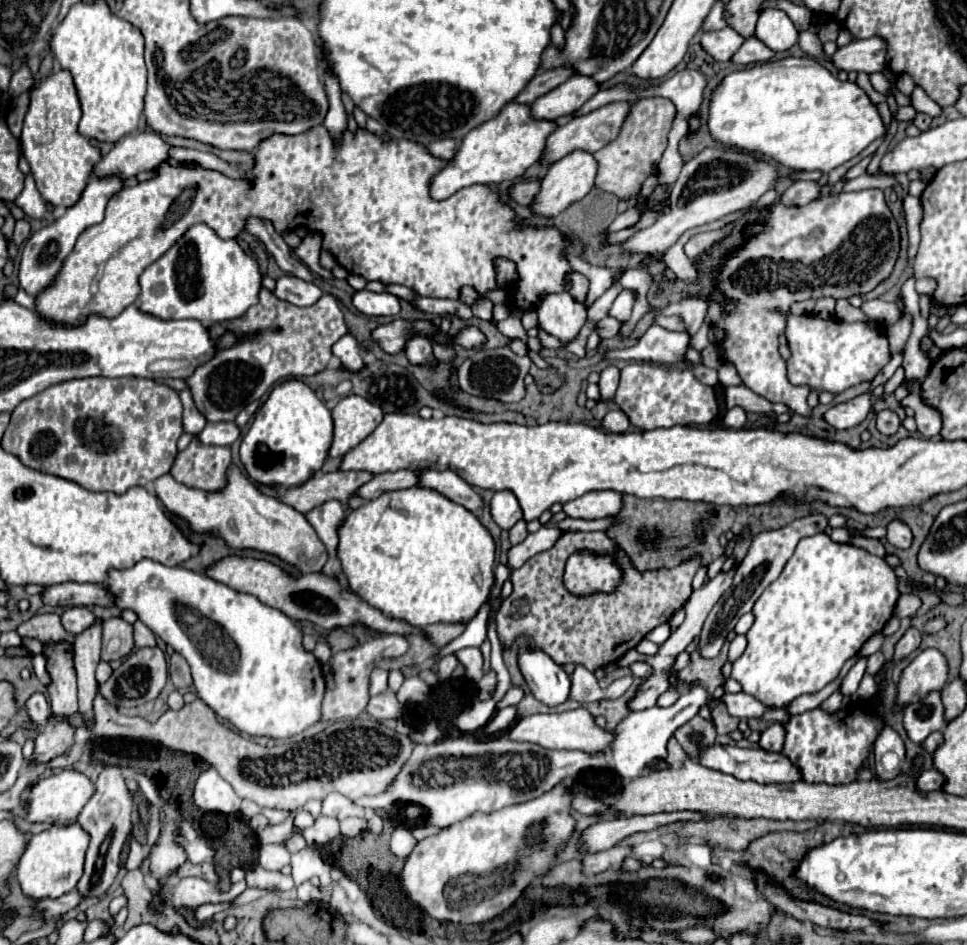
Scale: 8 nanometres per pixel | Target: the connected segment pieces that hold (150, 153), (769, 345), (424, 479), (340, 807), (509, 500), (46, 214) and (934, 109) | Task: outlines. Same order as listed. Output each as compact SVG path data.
M135 132L125 136L93 168L95 178L133 178L143 170L153 170L167 160L169 146L155 132Z
M859 190L859 192L839 192L811 200L805 206L783 204L777 200L771 208L761 210L759 220L743 228L743 240L739 246L731 248L723 256L723 264L713 278L713 290L717 290L723 300L707 300L709 308L705 322L723 330L723 338L717 342L717 350L723 362L733 364L743 384L755 394L767 398L769 402L781 402L791 412L807 416L811 408L807 404L807 386L795 386L787 378L787 362L779 354L779 336L785 334L787 318L791 316L791 304L809 298L851 298L863 296L875 290L883 280L887 280L897 264L901 252L899 224L895 222L883 190Z
M425 470L425 472L421 472L421 484L419 486L435 488L437 492L441 492L449 500L465 506L471 512L477 512L483 508L481 496L473 490L471 484L467 484L461 476L457 476L457 472Z
M331 794L323 802L323 816L331 816L331 818L337 818L341 822L341 820L353 816L353 814L361 814L361 808L355 802L347 800L339 794Z
M495 492L491 500L491 514L503 530L513 528L523 518L521 506L513 492Z
M31 174L25 176L25 188L23 188L23 192L19 194L19 198L15 200L15 204L17 204L19 208L23 208L23 212L25 212L27 216L31 216L31 218L44 218L49 223L55 220L53 214L45 208L45 202L41 200L39 192L35 190L35 182L33 182Z
M915 88L915 92L913 92L913 96L911 96L911 104L919 110L919 112L923 112L923 114L929 114L931 118L935 118L935 116L941 116L941 112L943 112L943 108L937 104L937 102L933 102L921 88Z

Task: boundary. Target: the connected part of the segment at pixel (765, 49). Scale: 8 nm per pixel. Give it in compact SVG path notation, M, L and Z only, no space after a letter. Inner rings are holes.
M751 36L737 50L737 54L733 56L733 62L737 62L737 64L757 64L757 62L769 62L773 56L775 56L775 52L769 46L765 46L761 40Z

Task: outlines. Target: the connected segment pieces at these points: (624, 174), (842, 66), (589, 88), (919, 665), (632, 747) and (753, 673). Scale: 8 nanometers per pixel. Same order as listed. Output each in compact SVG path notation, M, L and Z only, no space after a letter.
M645 98L645 100L635 102L619 136L613 142L609 142L605 148L593 154L595 160L599 162L595 186L625 200L631 194L639 192L641 184L645 182L651 170L651 164L657 164L661 160L663 150L667 148L667 134L671 130L675 114L677 110L673 102L667 98Z
M871 36L867 40L851 40L847 46L833 54L833 64L837 70L855 72L881 72L887 58L887 40L881 36Z
M575 74L549 94L537 98L531 104L531 112L535 118L557 120L565 114L573 114L575 110L579 110L589 98L599 92L599 88L601 84L593 76Z
M935 648L923 650L903 672L897 688L897 704L907 706L925 698L933 690L941 690L947 682L947 660Z
M695 686L695 688L691 688L689 692L683 692L683 694L679 696L679 700L677 700L673 706L669 706L669 708L653 706L653 708L647 708L647 710L641 710L641 712L631 712L631 714L615 728L617 738L615 738L615 742L613 742L613 752L611 752L615 772L617 772L621 778L625 778L625 780L637 778L647 762L651 762L653 758L665 758L665 756L667 756L667 740L675 734L677 728L681 728L681 726L687 724L693 716L697 716L703 706L715 708L717 704L719 704L719 700L709 698L707 688Z
M823 532L803 538L781 576L771 582L755 602L755 624L747 632L749 644L743 656L733 662L731 678L743 686L743 692L775 708L783 708L801 694L819 692L839 676L843 664L853 658L871 636L885 628L887 620L893 616L897 598L899 590L895 572L883 558L853 544L837 544Z

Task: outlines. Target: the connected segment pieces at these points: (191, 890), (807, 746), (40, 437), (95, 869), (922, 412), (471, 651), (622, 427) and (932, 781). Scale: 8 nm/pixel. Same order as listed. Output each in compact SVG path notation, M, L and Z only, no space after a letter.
M181 878L165 884L161 888L161 896L167 898L175 908L195 908L205 902L227 902L237 898L247 890L247 882L241 880L231 886L229 892L219 892L215 886L207 884L201 878Z
M867 702L863 708L845 708L825 712L815 708L799 716L791 716L785 724L785 744L781 754L799 768L801 780L809 784L849 784L867 766L871 748L885 728L883 704Z
M79 378L67 380L23 400L11 414L1 446L27 468L73 480L87 490L121 494L131 486L151 488L151 482L171 470L181 428L181 400L173 388L147 378Z
M101 764L101 772L97 778L97 790L89 804L81 810L75 824L79 824L89 836L89 850L85 858L85 872L77 884L77 890L85 896L101 896L113 884L115 874L119 872L119 854L131 832L131 810L133 810L133 794L125 782L125 776L119 766Z
M907 380L905 388L907 388L909 394L901 400L901 404L903 406L911 406L915 410L917 430L923 432L923 436L927 436L927 438L939 435L939 430L941 430L941 414L935 408L929 408L927 404L923 404L919 400L919 382L917 380Z
M463 648L457 652L459 662L465 666L467 678L479 682L483 676L483 654L479 648Z
M611 410L605 418L603 418L603 428L607 432L613 432L613 434L621 434L621 432L627 432L631 426L627 414L623 410Z
M925 770L921 774L917 774L915 784L921 792L931 792L931 790L941 790L941 776L937 776L937 772L933 770Z

